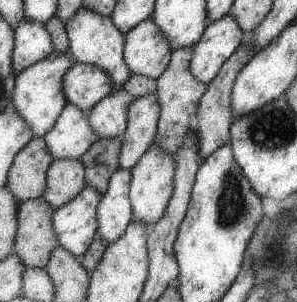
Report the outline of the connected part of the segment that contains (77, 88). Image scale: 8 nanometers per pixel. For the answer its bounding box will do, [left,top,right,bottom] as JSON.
[64,63,114,112]

